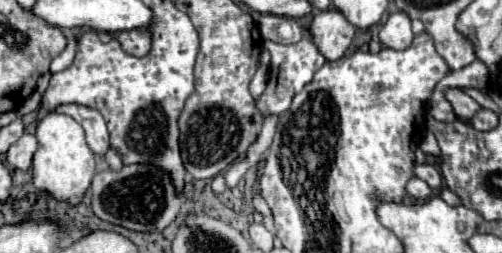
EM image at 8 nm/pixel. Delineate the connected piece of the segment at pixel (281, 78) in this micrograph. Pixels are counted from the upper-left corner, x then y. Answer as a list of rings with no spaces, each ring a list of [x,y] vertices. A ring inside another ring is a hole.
[[[304,28],[300,42],[296,44],[276,44],[276,42],[264,42],[264,48],[270,52],[271,65],[269,79],[264,94],[256,100],[256,108],[262,116],[280,116],[290,108],[292,98],[304,90],[304,86],[314,78],[314,74],[326,64],[326,58],[320,54],[312,40],[312,32]]]

